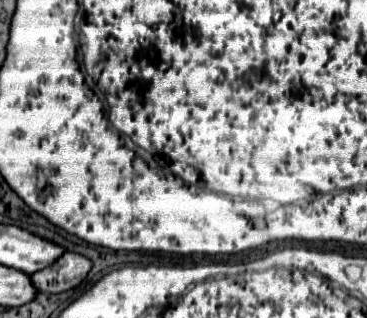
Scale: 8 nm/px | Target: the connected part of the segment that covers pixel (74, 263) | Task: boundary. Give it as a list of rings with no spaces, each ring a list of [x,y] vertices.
[[[65,252],[57,262],[47,266],[45,270],[35,272],[33,284],[39,292],[65,292],[79,286],[89,274],[93,262],[81,254]]]

